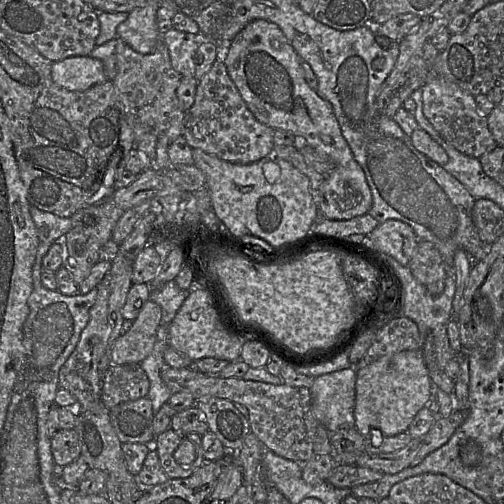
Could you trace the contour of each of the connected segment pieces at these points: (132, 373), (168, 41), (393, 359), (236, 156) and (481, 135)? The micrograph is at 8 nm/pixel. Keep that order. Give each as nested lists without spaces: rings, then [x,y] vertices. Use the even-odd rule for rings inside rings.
[[[111,364],[102,378],[101,402],[110,411],[121,403],[146,397],[149,388],[140,364]]]
[[[170,29],[163,35],[163,41],[167,45],[171,65],[182,77],[195,76],[196,53],[199,46],[208,39],[201,33],[192,34]]]
[[[403,350],[385,355],[356,371],[355,427],[363,436],[369,436],[372,429],[379,429],[384,435],[393,436],[407,431],[413,418],[426,406],[431,398],[431,377],[422,350]]]
[[[221,42],[221,54],[206,75],[199,80],[195,101],[186,112],[183,137],[193,149],[201,149],[222,160],[236,164],[250,164],[270,155],[275,147],[274,130],[259,122],[243,100],[236,85],[230,78],[225,64],[226,49],[231,42]]]
[[[437,78],[422,87],[422,111],[440,136],[459,152],[480,158],[498,146],[488,128],[487,117],[480,114],[475,96],[453,82]]]

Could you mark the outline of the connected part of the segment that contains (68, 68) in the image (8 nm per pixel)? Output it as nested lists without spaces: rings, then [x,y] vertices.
[[[72,56],[52,63],[52,80],[70,91],[85,91],[107,80],[104,65],[91,56]]]

